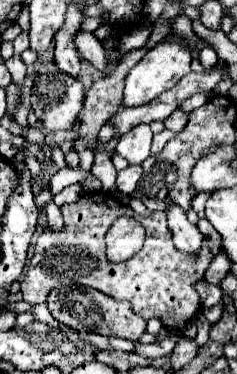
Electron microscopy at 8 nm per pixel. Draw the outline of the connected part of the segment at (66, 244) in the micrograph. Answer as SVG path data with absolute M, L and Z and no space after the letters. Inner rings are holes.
M88 192L78 202L60 206L60 210L64 228L42 228L34 246L32 260L20 280L24 302L32 306L42 304L54 288L80 284L100 290L116 300L128 300L134 312L144 320L160 318L168 328L180 330L194 320L196 312L200 310L200 298L194 290L194 284L204 278L204 272L212 262L208 244L200 248L200 254L196 258L176 250L164 212L150 212L150 216L140 216L130 206L124 206L118 198L106 192ZM120 216L134 216L136 220L140 220L146 228L146 242L138 254L114 264L106 258L104 234Z

